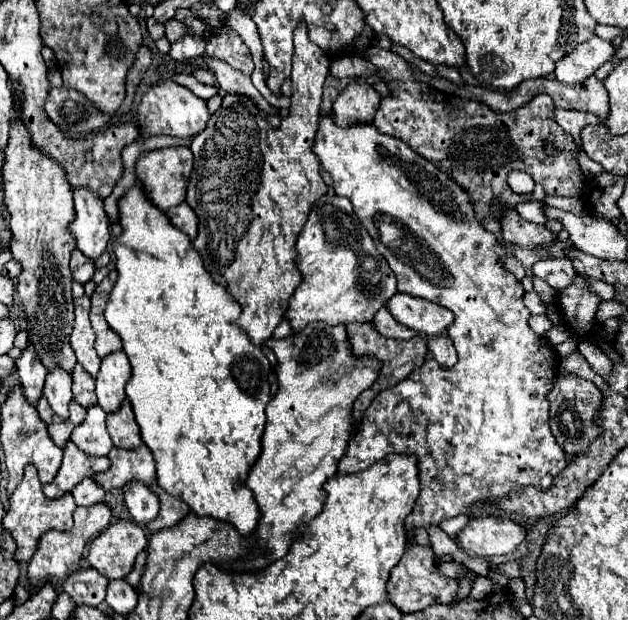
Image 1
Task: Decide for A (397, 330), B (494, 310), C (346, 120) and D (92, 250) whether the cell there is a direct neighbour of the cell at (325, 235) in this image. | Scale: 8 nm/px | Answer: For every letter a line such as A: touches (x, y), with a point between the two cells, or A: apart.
A: touches (376, 312)
B: touches (371, 238)
C: apart
D: apart

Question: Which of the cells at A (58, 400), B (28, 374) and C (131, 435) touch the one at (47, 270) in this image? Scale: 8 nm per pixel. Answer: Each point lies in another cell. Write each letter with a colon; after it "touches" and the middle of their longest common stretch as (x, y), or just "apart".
A: touches (61, 368)
B: touches (38, 356)
C: apart

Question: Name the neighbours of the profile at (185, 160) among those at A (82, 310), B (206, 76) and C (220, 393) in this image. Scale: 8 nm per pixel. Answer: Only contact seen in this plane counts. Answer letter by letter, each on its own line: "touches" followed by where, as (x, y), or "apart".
A: apart
B: apart
C: touches (148, 200)

